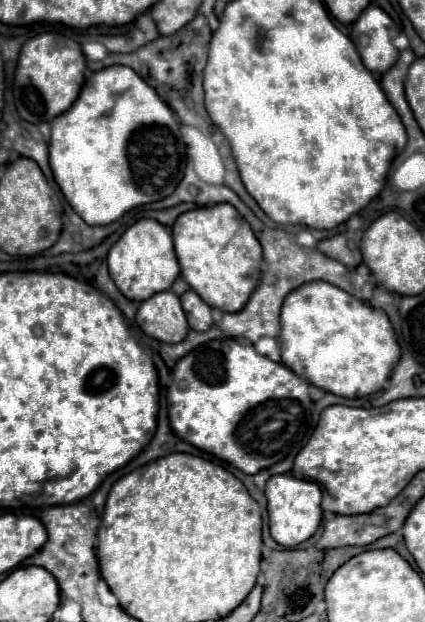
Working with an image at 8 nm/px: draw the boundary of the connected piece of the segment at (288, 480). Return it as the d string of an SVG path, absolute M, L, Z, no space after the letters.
M292 473L274 475L268 479L264 495L268 499L270 533L276 543L280 543L284 547L296 547L316 533L316 529L322 521L322 507L320 507L322 489L318 483L296 479Z

